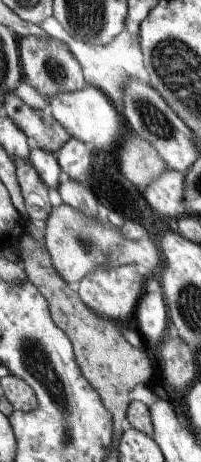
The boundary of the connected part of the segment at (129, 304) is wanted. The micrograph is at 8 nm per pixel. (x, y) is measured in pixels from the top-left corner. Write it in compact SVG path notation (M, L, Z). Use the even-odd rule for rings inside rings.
M135 265L99 266L85 278L81 278L75 285L83 304L93 310L93 314L99 314L103 318L109 318L113 322L126 322L133 316L139 304L139 300L145 294L145 278L139 274Z

